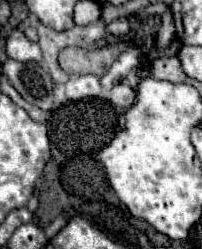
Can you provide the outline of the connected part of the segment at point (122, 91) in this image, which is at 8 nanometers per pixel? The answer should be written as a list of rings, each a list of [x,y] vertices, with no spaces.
[[[124,83],[114,85],[112,91],[110,91],[110,101],[112,101],[112,105],[122,107],[122,109],[132,107],[134,97],[136,97],[136,93],[132,91],[132,87],[128,87],[128,85],[124,85]]]

